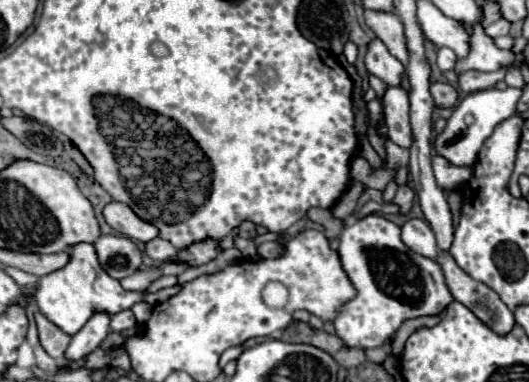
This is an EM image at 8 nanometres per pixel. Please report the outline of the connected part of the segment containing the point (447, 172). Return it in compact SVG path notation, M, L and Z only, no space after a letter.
M435 155L431 163L433 163L435 179L437 179L439 187L443 187L443 189L463 185L463 183L467 183L471 179L471 169L473 167L455 167L443 155Z

